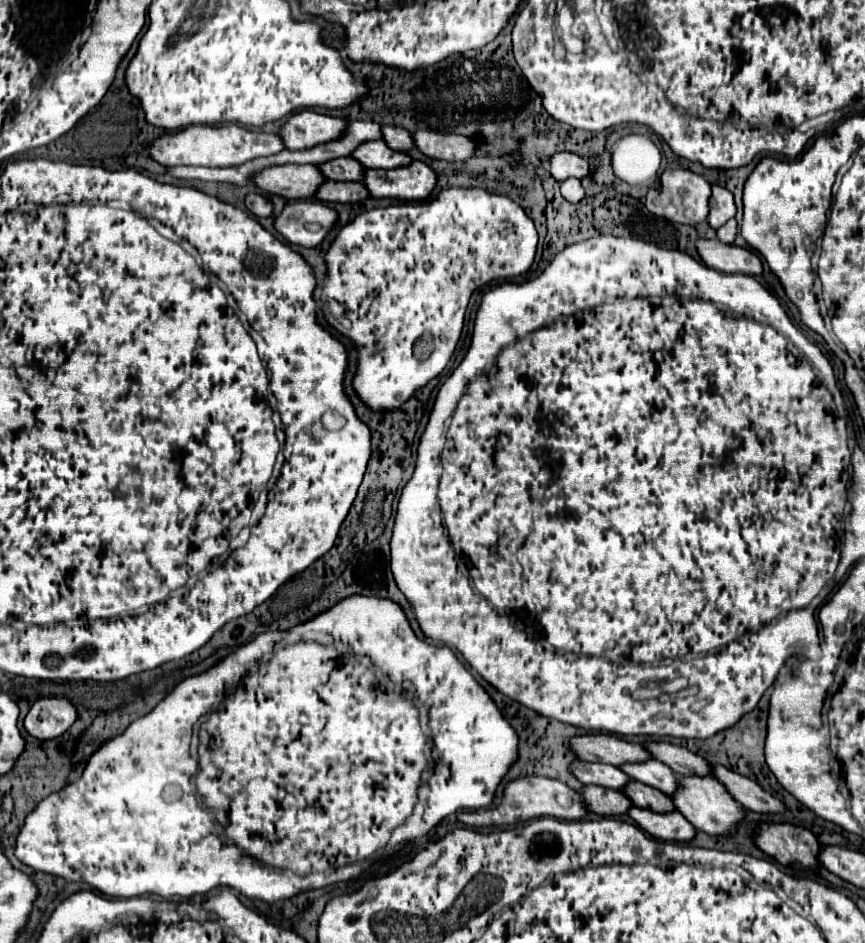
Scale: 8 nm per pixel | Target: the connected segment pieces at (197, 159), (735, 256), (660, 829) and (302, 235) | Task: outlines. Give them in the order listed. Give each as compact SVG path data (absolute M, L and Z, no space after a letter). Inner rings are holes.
M236 124L218 126L218 128L184 128L178 134L164 134L162 138L154 140L148 148L148 154L164 164L164 166L212 166L212 168L228 168L240 166L248 160L272 156L286 150L282 138L278 134L264 134L260 130L246 130Z
M698 240L696 248L702 260L714 270L726 274L748 274L748 276L762 274L762 260L746 248L724 244L720 240Z
M632 806L628 814L642 830L646 830L656 840L690 842L696 836L696 828L676 810L668 814L658 814L652 810L642 810Z
M308 200L286 204L282 214L276 218L274 228L290 242L306 248L322 244L326 234L334 228L338 212L324 202Z

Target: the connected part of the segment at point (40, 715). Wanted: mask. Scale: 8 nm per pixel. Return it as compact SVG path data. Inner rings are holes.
M40 698L24 718L24 728L38 740L62 736L76 720L76 708L64 698Z

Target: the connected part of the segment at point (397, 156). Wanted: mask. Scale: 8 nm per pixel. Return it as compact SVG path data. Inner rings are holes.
M372 140L370 144L362 144L362 148L354 152L354 158L360 160L366 168L382 168L382 170L402 168L412 162L412 158L406 152L392 150L384 140Z

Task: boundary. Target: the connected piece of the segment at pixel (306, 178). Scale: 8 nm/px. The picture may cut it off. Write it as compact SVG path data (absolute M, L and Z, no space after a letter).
M286 164L280 168L266 168L258 180L254 180L256 186L270 194L278 194L284 198L314 198L318 188L326 182L324 174L318 166L306 164Z

